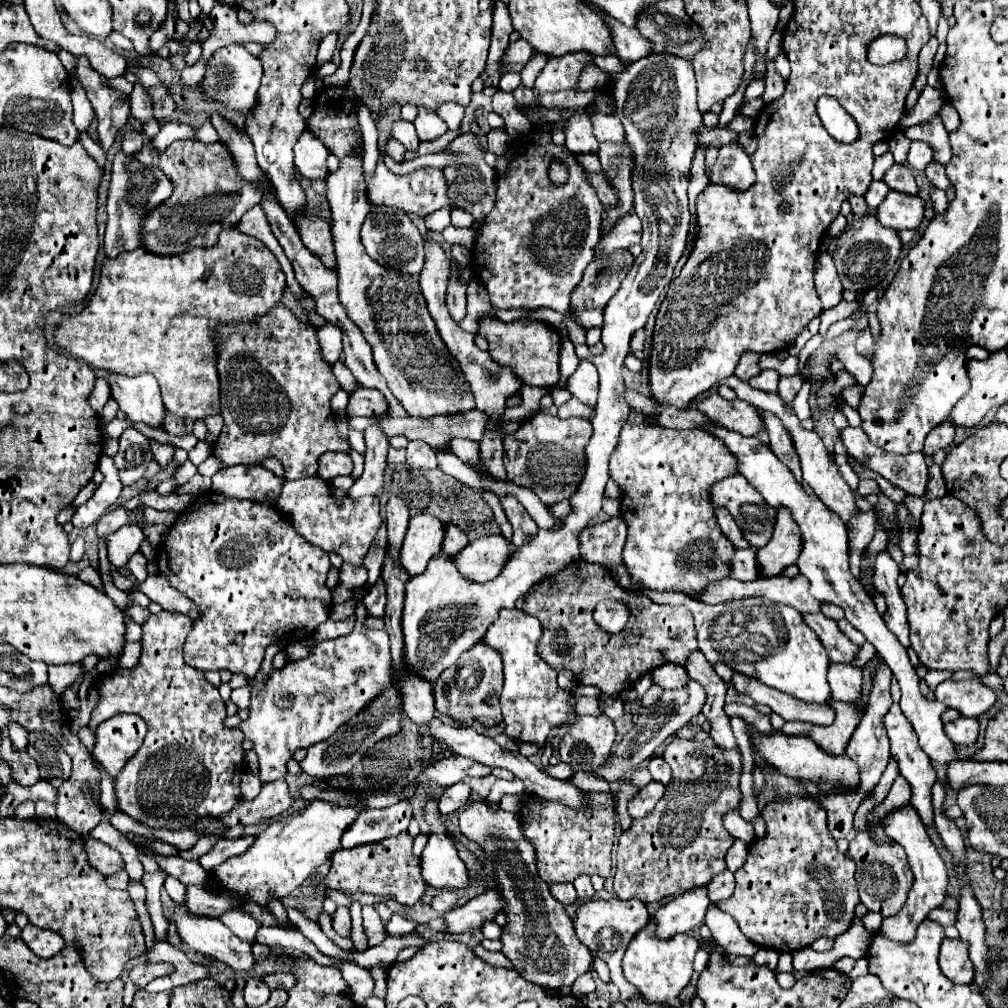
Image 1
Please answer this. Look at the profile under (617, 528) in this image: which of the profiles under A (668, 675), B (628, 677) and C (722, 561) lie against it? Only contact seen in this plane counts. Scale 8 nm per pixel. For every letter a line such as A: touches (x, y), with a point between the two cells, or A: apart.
A: apart
B: touches (598, 563)
C: touches (626, 536)

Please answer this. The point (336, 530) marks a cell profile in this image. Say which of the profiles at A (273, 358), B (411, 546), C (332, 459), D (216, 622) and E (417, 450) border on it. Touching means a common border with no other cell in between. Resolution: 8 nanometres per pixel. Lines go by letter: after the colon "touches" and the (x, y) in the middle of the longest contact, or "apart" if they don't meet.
A: touches (301, 478)
B: apart
C: touches (323, 479)
D: touches (297, 532)
E: apart

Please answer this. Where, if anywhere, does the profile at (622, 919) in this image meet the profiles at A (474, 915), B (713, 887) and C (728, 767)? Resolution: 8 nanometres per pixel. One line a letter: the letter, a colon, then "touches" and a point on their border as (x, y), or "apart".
A: apart
B: apart
C: touches (631, 898)

